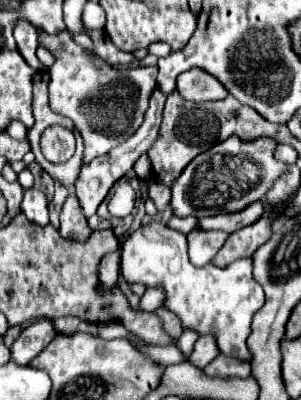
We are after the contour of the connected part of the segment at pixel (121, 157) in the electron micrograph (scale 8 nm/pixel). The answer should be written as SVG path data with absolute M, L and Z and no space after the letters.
M155 88L155 92L151 94L151 102L149 102L149 108L145 112L145 122L141 124L141 128L127 142L123 142L121 146L113 148L109 154L95 158L91 164L87 164L87 166L81 168L79 178L75 182L75 194L79 198L79 206L81 206L83 214L85 214L85 218L89 218L89 216L93 216L97 212L97 206L103 202L103 198L107 196L107 192L111 190L111 186L119 178L123 178L123 174L127 174L133 168L135 160L141 154L145 154L151 148L151 144L155 142L155 138L159 134L159 126L161 126L161 112L163 112L163 106L165 106L165 98L167 96L159 88Z

